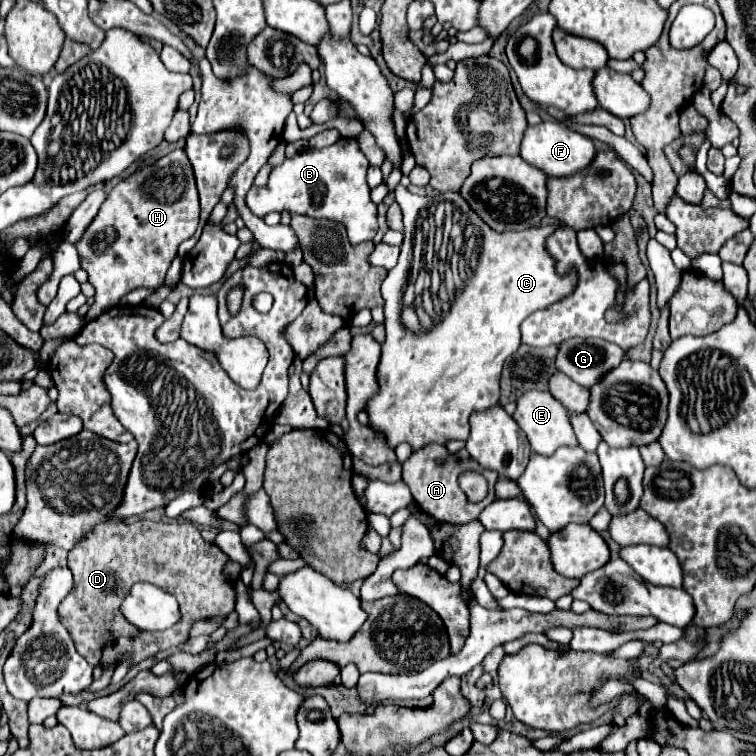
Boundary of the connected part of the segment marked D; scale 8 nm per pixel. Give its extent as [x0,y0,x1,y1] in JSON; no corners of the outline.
[58,520,236,666]

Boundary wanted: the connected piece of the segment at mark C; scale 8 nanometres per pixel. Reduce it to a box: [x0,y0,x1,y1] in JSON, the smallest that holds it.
[366,184,576,452]

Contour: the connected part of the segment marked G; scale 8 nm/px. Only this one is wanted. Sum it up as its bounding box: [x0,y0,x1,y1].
[556,338,624,388]

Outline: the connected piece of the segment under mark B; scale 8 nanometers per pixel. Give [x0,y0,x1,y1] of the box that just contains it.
[246,138,378,244]

